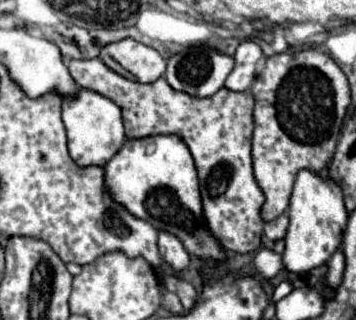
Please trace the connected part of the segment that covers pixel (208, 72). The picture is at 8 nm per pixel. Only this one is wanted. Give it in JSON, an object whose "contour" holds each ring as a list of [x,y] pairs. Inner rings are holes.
{"contour":[[[198,45],[198,47],[188,47],[188,49],[172,55],[168,59],[168,67],[166,67],[164,77],[176,91],[184,91],[192,97],[210,97],[218,89],[224,87],[224,81],[230,75],[232,67],[234,67],[232,55],[220,53],[208,45]]]}

